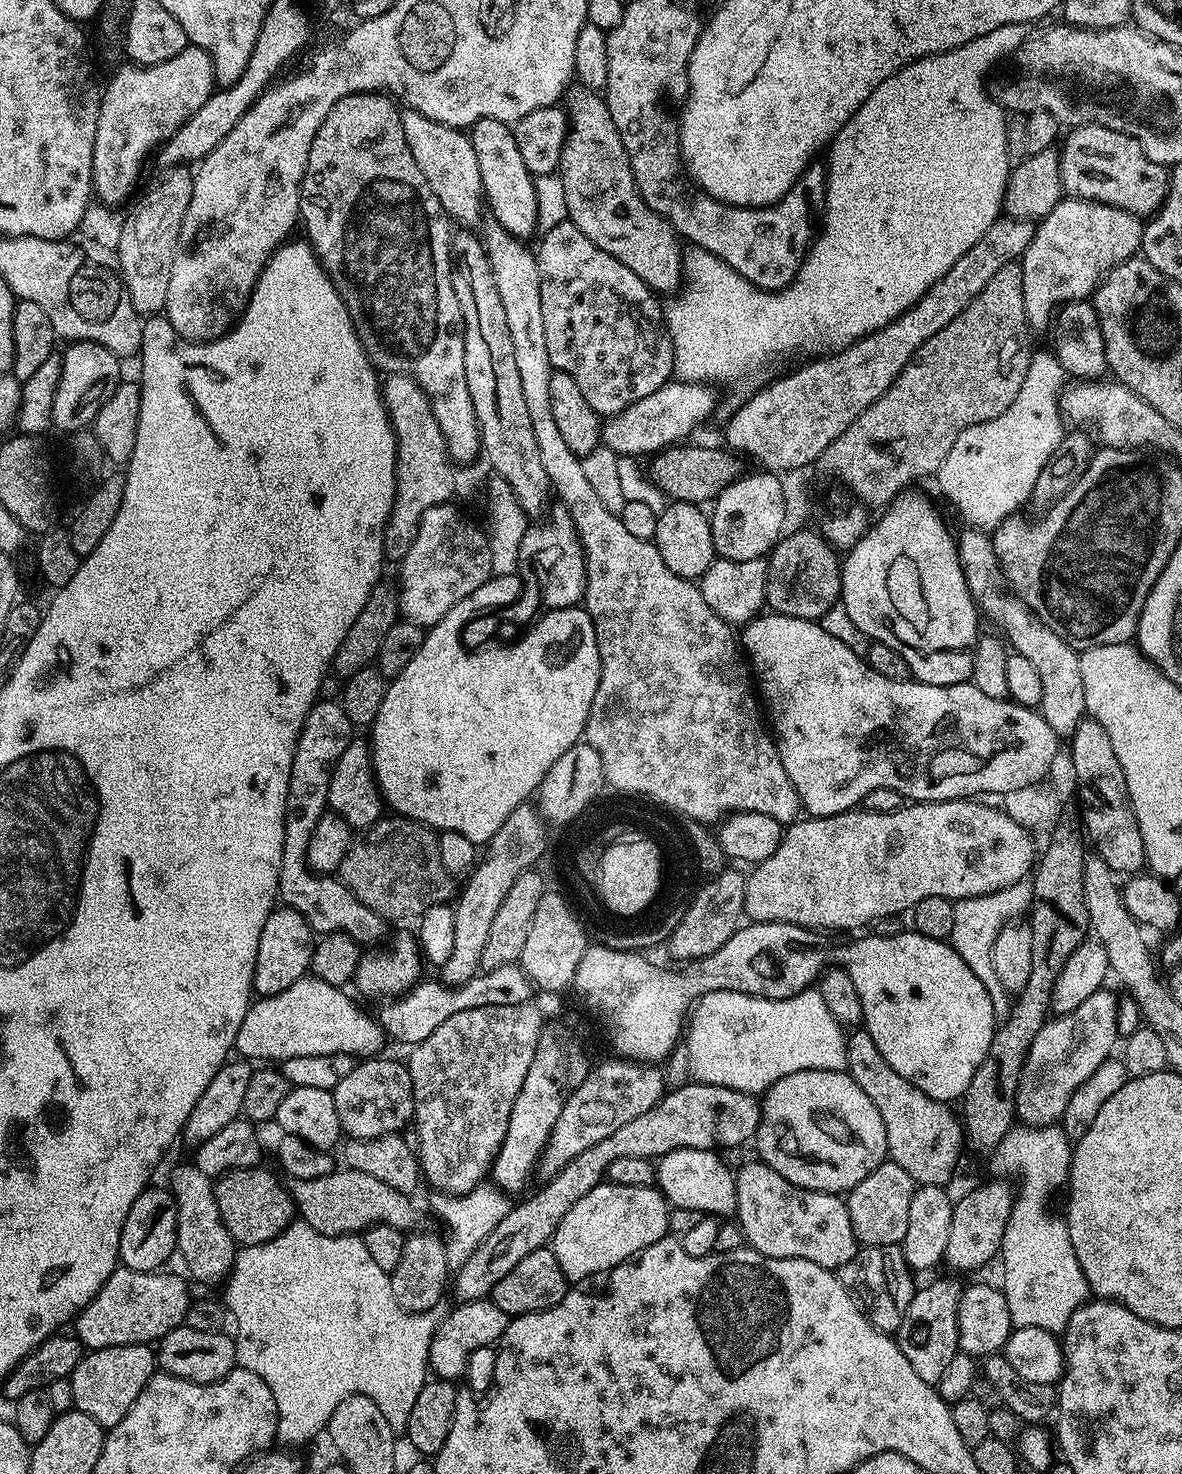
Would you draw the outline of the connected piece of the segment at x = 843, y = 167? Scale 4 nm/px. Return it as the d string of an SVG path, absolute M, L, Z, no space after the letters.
M1022 22L998 26L998 30L990 30L990 34L982 34L982 38L974 38L960 48L940 52L937 56L924 56L913 64L907 64L876 87L874 94L870 94L870 98L866 98L866 102L858 106L856 113L832 139L830 151L827 153L828 160L826 159L828 189L822 209L824 229L821 232L819 229L808 255L804 257L804 265L800 267L796 280L787 288L781 288L779 292L768 292L742 278L742 274L722 262L722 258L701 248L689 247L682 256L682 291L675 297L677 300L672 305L667 305L664 313L664 322L674 346L672 370L675 379L690 384L721 386L720 384L732 384L735 380L744 380L747 376L754 375L756 368L764 368L767 364L774 363L779 356L788 356L800 347L804 347L805 357L808 358L816 358L824 353L835 354L842 348L849 348L855 340L882 330L887 324L894 322L894 318L910 310L910 306L917 304L926 294L926 290L930 290L930 286L934 286L934 282L938 282L938 278L942 278L942 274L946 274L946 270L950 270L950 266L954 266L954 262L958 262L958 258L962 258L962 254L966 254L966 250L970 250L970 246L974 246L974 242L978 242L978 238L982 238L982 234L990 230L994 221L1001 219L1010 171L1006 150L1006 112L997 101L996 105L988 97L988 92L984 89L984 75L1003 56L1011 57L1033 32L1032 24Z

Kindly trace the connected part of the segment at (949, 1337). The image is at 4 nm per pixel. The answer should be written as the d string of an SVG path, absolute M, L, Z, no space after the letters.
M936 1280L925 1288L917 1287L906 1306L900 1328L894 1333L896 1344L902 1354L906 1354L910 1367L918 1373L918 1378L933 1386L940 1382L946 1366L960 1352L958 1302L961 1291L962 1284L956 1280Z

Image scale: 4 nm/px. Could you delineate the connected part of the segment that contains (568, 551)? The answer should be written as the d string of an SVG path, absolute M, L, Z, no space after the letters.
M563 506L551 509L549 524L533 523L522 538L521 557L532 563L532 576L536 579L536 588L540 591L540 600L545 609L575 608L584 599L586 590L586 562L584 547L570 514Z

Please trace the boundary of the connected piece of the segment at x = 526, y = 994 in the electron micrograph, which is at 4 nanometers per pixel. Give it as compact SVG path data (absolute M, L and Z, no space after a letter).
M519 963L498 966L489 972L481 971L464 984L451 985L439 979L421 979L419 984L409 992L389 999L380 1008L378 1023L383 1028L385 1037L397 1040L400 1044L415 1046L430 1038L446 1018L454 1018L462 1010L474 1010L482 1006L518 1006L527 1004L533 999L534 985L532 979L524 973Z

